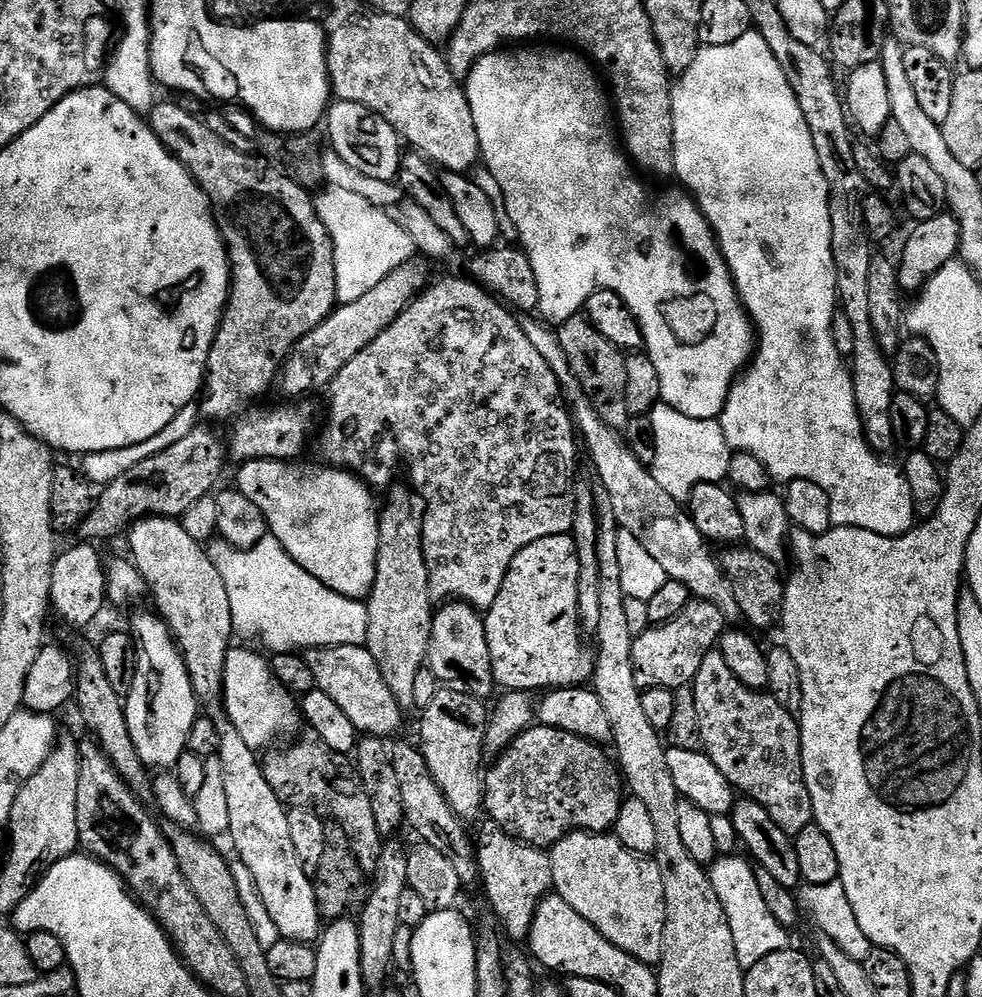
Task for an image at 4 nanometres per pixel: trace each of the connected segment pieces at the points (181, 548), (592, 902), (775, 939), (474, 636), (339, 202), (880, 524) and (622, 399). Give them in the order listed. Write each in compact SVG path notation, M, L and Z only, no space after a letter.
M145 516L126 533L132 565L142 574L147 595L156 603L155 611L168 626L180 657L190 674L197 701L206 707L206 715L218 726L218 750L222 762L223 785L226 786L230 822L227 835L232 836L239 863L250 870L250 878L262 898L262 906L270 913L277 937L303 944L319 941L322 917L318 910L316 886L309 869L298 862L290 835L289 809L270 790L257 749L246 746L242 734L234 730L234 722L223 706L224 667L233 639L230 597L222 583L218 566L210 562L207 547L186 534L179 519L170 516Z
M575 831L548 852L555 895L564 899L606 942L626 950L638 962L659 965L666 930L662 874L655 859L627 852L614 834Z
M733 854L717 857L710 866L709 876L718 900L726 911L727 921L730 922L740 967L747 970L754 967L767 954L789 947L790 934L776 922L761 898L754 866L745 857L742 859L739 856Z
M444 602L432 613L432 629L430 630L430 646L426 667L433 672L434 678L445 688L453 688L455 692L477 696L480 700L487 701L492 688L497 687L496 679L492 673L490 662L490 648L486 646L486 630L484 617L477 609L463 602Z
M331 186L325 189L320 197L315 197L314 205L332 243L337 301L349 304L362 298L362 294L370 294L386 274L405 264L410 258L410 245L407 238L397 233L390 217L370 206L366 198L358 198L358 194L349 194Z
M750 30L738 38L738 42L730 42L730 46L701 47L696 53L694 62L685 71L679 73L672 85L672 117L674 118L674 162L675 175L685 189L694 197L696 205L708 219L720 244L720 253L736 283L736 294L743 302L748 316L756 329L758 343L756 351L747 368L728 391L728 401L719 414L722 434L726 442L737 452L754 454L762 466L766 466L769 477L776 480L809 480L813 489L819 490L832 503L833 525L841 528L857 528L870 530L883 536L901 536L914 526L914 513L910 486L904 477L903 467L899 463L891 464L888 458L881 458L868 447L864 439L864 427L860 421L860 411L856 405L856 395L852 385L852 373L845 357L838 354L832 337L832 319L838 310L836 295L836 275L834 274L834 254L830 246L830 202L826 178L822 174L822 166L818 166L818 154L814 154L814 138L810 138L810 130L806 126L806 118L802 118L802 106L798 106L798 98L794 98L794 90L788 84L782 66L778 66L778 58L770 54L770 46L766 46L766 38L755 30Z
M583 314L574 315L559 325L556 337L570 370L576 376L581 393L596 411L598 418L610 428L624 429L630 419L626 410L625 353L615 348L606 338L602 338L602 334L594 330L592 323Z

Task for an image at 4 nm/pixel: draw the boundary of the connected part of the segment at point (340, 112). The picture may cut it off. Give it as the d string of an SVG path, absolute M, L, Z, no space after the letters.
M336 100L326 113L328 136L332 139L331 151L350 161L354 170L375 174L379 180L395 181L400 175L402 141L397 125L393 121L391 124L386 117L358 102Z

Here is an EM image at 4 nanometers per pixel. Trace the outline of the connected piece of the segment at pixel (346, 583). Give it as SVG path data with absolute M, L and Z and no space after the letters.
M251 460L245 464L239 465L235 470L236 481L235 487L242 494L246 494L246 498L250 498L250 502L254 502L254 506L258 506L258 510L262 510L264 520L268 524L268 531L274 537L278 538L278 542L286 550L286 554L290 554L290 558L294 558L294 562L298 562L298 566L302 566L302 570L306 570L310 574L314 574L314 578L318 578L318 582L322 582L326 586L330 586L330 590L334 590L338 594L342 594L351 600L364 600L369 590L374 586L374 574L376 573L376 558L378 552L378 530L380 529L380 513L378 511L378 500L374 495L373 489L365 484L358 476L352 475L351 472L344 471L343 468L333 468L320 464L300 464L304 462L289 462L287 460Z

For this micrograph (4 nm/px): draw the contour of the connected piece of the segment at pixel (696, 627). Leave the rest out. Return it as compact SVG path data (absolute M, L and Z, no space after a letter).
M689 599L686 610L680 611L670 622L650 626L632 642L632 669L634 682L641 690L646 688L686 688L691 685L698 674L698 666L702 666L704 656L713 651L720 643L720 636L726 630L726 618L717 604L708 600Z

